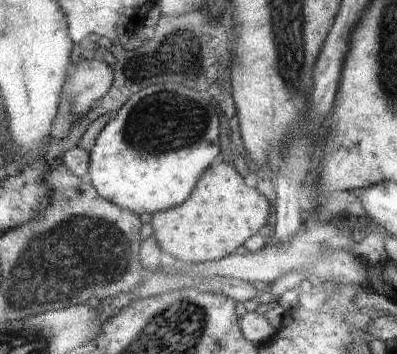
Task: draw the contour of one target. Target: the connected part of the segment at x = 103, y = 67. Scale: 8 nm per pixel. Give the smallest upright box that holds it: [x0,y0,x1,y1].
[67,57,115,125]

